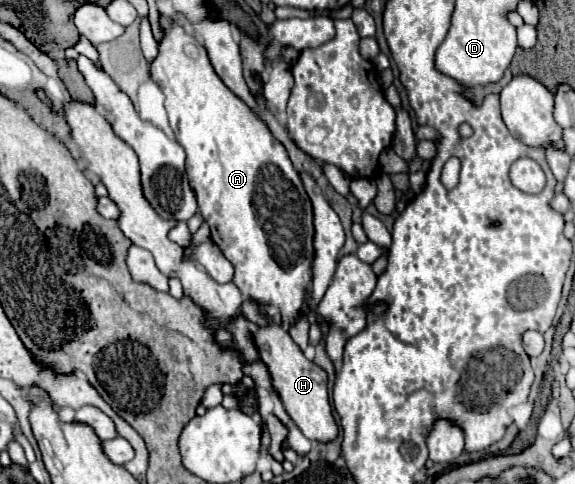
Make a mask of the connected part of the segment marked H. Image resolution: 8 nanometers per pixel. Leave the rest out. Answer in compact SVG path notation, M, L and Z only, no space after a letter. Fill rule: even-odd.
M278 324L260 326L254 334L254 342L258 346L262 362L270 370L272 384L274 384L278 396L282 398L282 404L284 404L288 416L302 430L302 434L308 436L312 442L336 440L340 434L340 428L334 420L332 406L328 400L328 386L326 386L328 376L326 376L326 372L320 366L316 366L314 362L306 360L306 356L298 348L298 344Z

